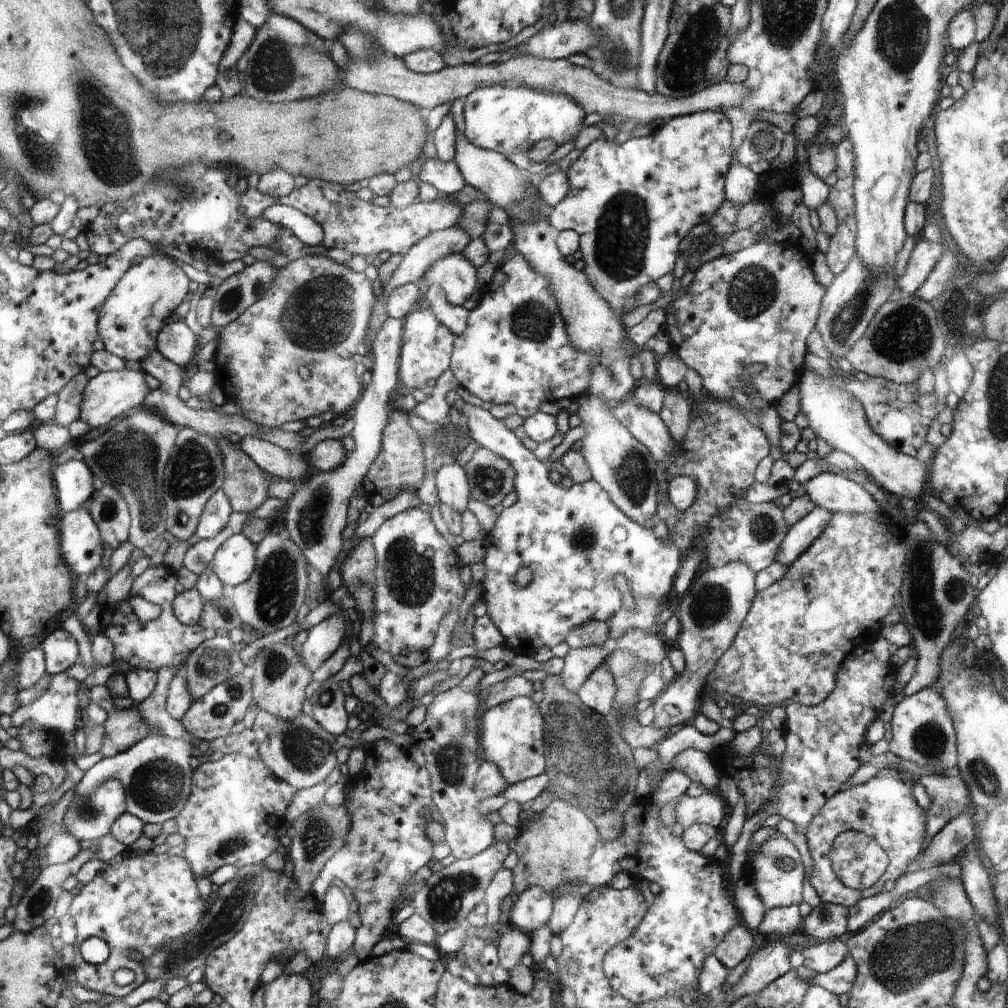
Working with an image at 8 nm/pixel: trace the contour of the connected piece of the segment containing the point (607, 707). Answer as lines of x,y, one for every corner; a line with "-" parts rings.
602,662
588,676
588,681
582,684
582,688
576,694
587,708
605,717
616,706
616,700
614,700
616,698
616,690
612,674
608,671
606,662

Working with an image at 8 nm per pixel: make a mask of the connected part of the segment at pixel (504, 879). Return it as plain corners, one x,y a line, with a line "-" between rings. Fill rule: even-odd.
500,869
485,890
483,903
487,906
487,924
496,928
502,916
502,900
508,895
513,895
513,874
511,870

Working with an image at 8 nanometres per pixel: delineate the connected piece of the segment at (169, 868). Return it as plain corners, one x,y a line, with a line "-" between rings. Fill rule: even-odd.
124,850
112,860
103,862
95,878
88,884
80,885
80,893
73,899
68,914
74,917
80,938
76,938
74,944
76,958
70,969
75,971
78,982
86,990
124,998
148,980
142,964
124,958
124,950
136,950
148,960
168,938
175,939
180,934
190,932
204,918
208,908
210,904
200,896
190,866
184,858
170,854
156,856
150,852
144,856
132,856
130,850
-
90,936
102,938
110,947
108,960
100,966
100,980
98,966
84,962
78,952
82,940
-
120,968
132,970
136,980
125,987
116,985
112,973

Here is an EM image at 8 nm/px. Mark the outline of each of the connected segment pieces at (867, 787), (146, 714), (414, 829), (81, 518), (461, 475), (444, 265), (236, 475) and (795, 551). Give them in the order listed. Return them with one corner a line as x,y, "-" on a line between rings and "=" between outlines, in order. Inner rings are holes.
882,769
865,783
834,794
822,806
821,812
812,818
805,834
808,850
814,860
811,883
822,901
852,908
860,899
880,893
888,880
896,881
907,872
909,863
915,860
930,840
926,830
927,812
916,803
912,795
913,783
913,779
906,780
896,769
-
848,830
866,834
876,840
889,858
886,872
870,888
863,891
844,886
836,876
829,857
834,838
=
189,656
186,658
186,660
182,660
181,665
170,665
169,668
166,669
160,669
157,673
157,683
154,687
154,690
152,691
152,694
146,700
143,700
140,704
136,705
136,708
140,711
140,714
142,715
142,718
146,721
146,724
150,728
150,732
158,732
164,736
167,736
171,739
180,739
180,740
186,740
186,742
190,742
190,744
194,744
193,747
198,747
200,743
202,743
202,740
200,738
196,738
195,736
192,736
182,724
178,724
178,720
175,718
172,718
170,716
170,713
166,710
166,703
167,703
167,696
170,690
170,683
172,682
172,679
178,675
184,675
184,670
187,667
187,660
=
380,739
372,744
366,744
365,753
364,770
351,779
343,804
351,820
345,844
332,858
334,862
330,860
324,866
326,870
321,870
320,876
313,882
310,894
322,902
325,891
334,878
344,882
358,902
357,915
360,917
361,925
368,926
374,936
380,936
386,930
386,926
391,924
392,908
395,908
396,898
400,898
403,886
414,878
414,874
422,866
426,866
432,860
432,842
426,836
428,812
432,808
432,783
429,771
424,766
420,768
416,765
408,756
407,750
395,743
390,744
=
76,510
62,516
62,554
78,574
88,574
98,566
102,550
102,540
98,536
98,526
86,510
=
446,460
435,475
440,503
462,514
469,508
471,498
470,478
466,472
458,464
=
462,252
439,257
422,276
428,286
440,284
448,304
463,306
476,288
476,268
=
227,435
216,438
225,463
225,480
222,490
229,498
234,511
254,512
269,497
271,482
260,467
240,468
240,462
250,462
239,444
230,441
=
815,506
812,512
808,512
804,518
790,527
782,540
775,562
780,562
786,567
790,566
798,556
808,550
816,538
820,537
832,516
833,513
830,510

